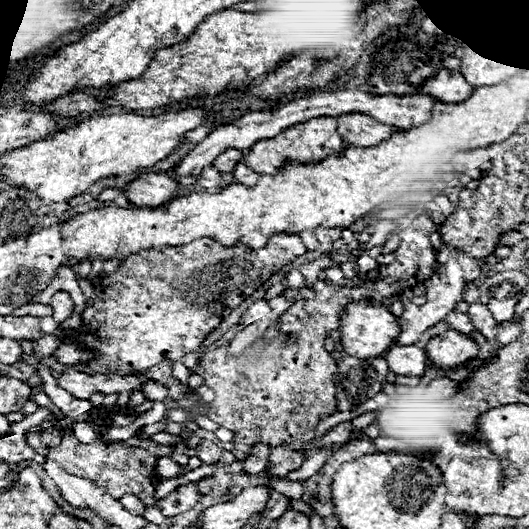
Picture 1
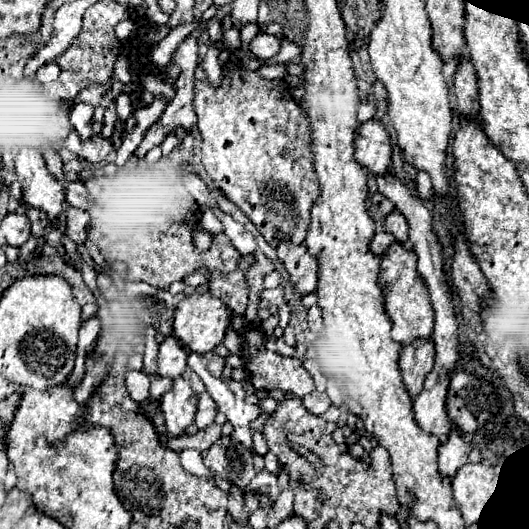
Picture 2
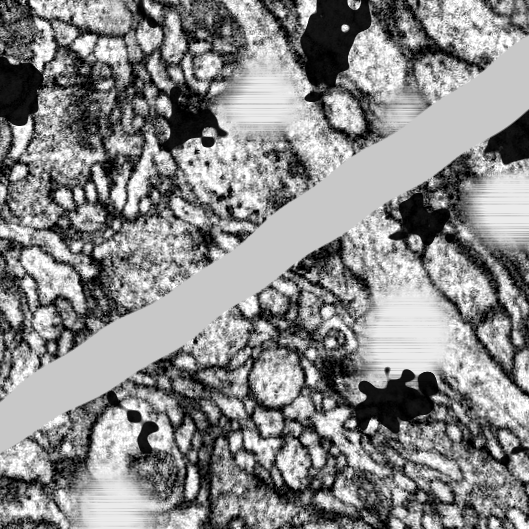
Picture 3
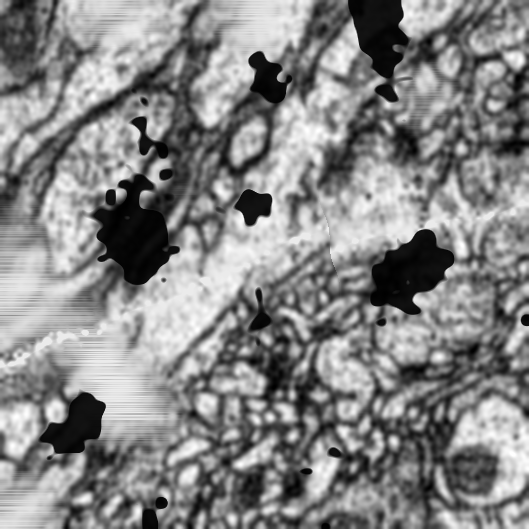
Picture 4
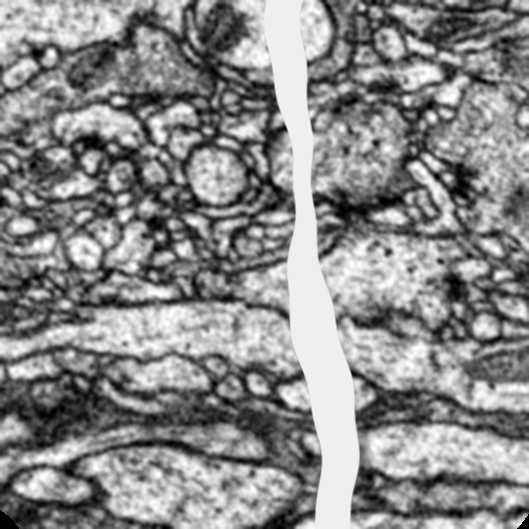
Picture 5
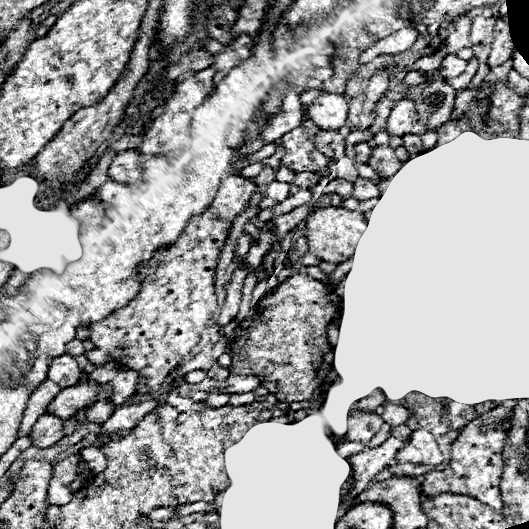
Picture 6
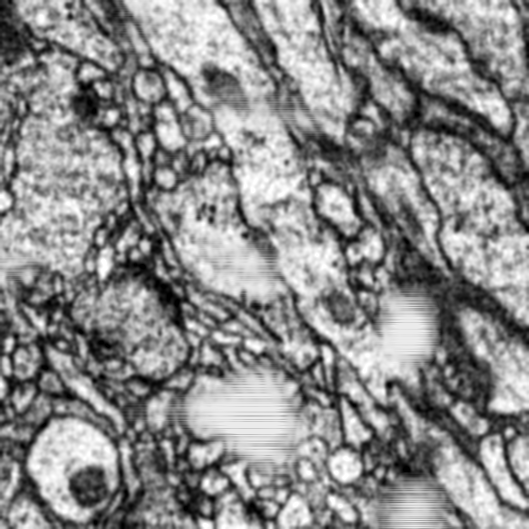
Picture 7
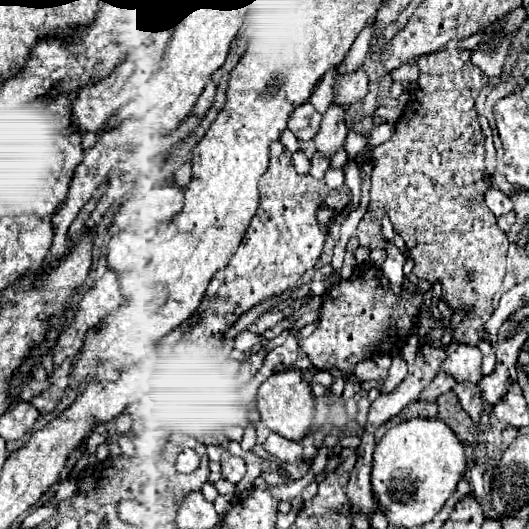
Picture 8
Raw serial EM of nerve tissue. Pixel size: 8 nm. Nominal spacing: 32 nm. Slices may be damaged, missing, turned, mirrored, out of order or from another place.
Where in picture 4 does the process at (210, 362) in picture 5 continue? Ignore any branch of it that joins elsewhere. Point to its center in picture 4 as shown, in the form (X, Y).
(209, 229)

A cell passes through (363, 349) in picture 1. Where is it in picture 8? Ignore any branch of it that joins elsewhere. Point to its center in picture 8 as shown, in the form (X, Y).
(285, 403)

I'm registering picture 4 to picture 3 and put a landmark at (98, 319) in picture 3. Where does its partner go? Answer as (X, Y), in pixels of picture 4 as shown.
(497, 355)

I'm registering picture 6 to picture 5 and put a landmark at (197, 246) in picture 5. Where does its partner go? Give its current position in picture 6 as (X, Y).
(271, 202)

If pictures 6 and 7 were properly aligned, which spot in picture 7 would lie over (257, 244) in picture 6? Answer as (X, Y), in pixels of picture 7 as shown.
(246, 346)

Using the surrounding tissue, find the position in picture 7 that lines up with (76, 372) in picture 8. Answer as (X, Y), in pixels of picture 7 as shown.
(411, 371)

